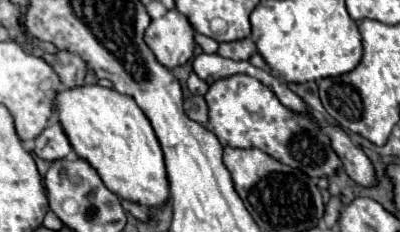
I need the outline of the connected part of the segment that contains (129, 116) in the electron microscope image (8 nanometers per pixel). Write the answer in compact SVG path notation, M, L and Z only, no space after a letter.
M97 83L61 89L55 95L53 111L57 113L75 155L97 171L107 189L123 199L151 207L163 205L169 199L161 145L149 119L129 95Z

